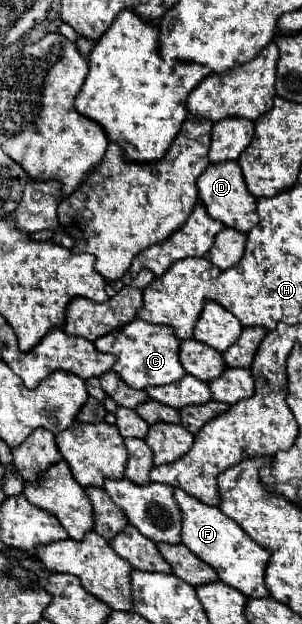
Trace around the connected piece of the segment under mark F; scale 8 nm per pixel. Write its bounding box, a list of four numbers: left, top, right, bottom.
[174,488,270,598]

